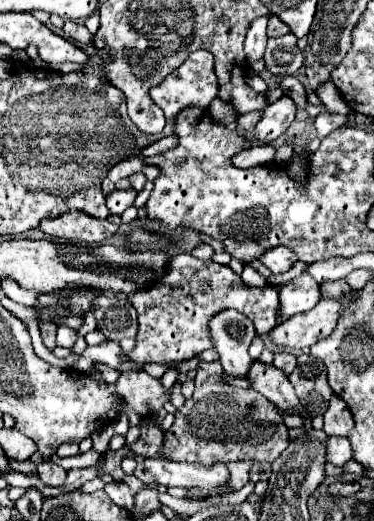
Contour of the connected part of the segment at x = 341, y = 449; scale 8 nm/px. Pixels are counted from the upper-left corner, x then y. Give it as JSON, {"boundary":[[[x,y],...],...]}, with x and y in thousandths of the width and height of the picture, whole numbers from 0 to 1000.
{"boundary":[[[877,839],[872,843],[872,866],[877,866],[877,885],[898,896],[914,896],[925,885],[941,881],[941,862],[936,846],[925,839]]]}

